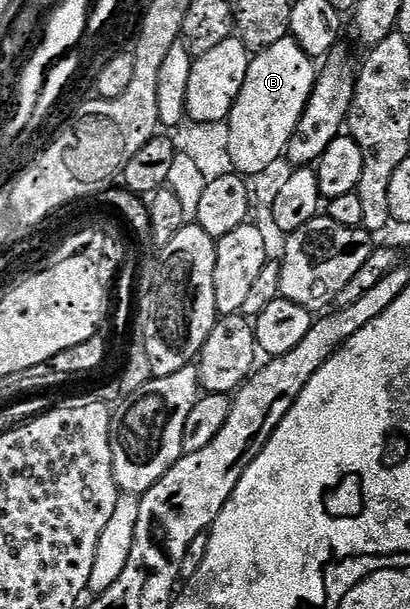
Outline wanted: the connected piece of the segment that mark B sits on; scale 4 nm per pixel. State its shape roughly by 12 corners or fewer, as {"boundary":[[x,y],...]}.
{"boundary":[[289,36],[251,57],[228,119],[237,173],[280,162],[317,79]]}

